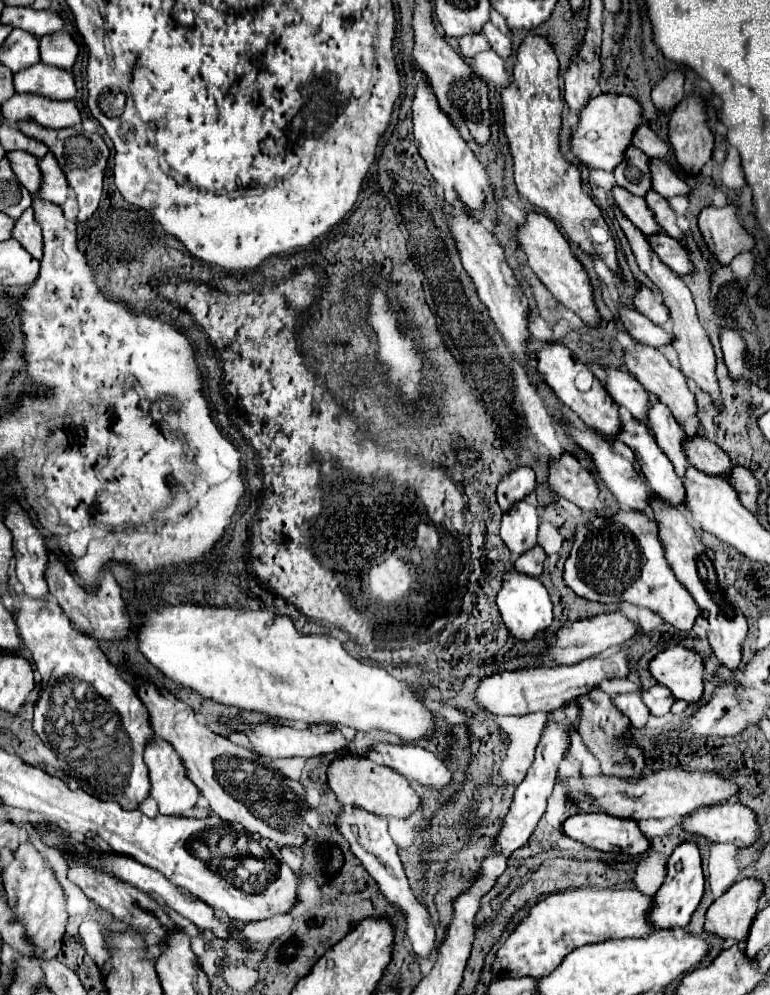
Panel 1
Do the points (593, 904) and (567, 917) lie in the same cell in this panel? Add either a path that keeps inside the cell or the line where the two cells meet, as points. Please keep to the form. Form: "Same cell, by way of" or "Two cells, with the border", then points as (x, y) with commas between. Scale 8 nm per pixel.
Same cell, by way of (582, 916)

